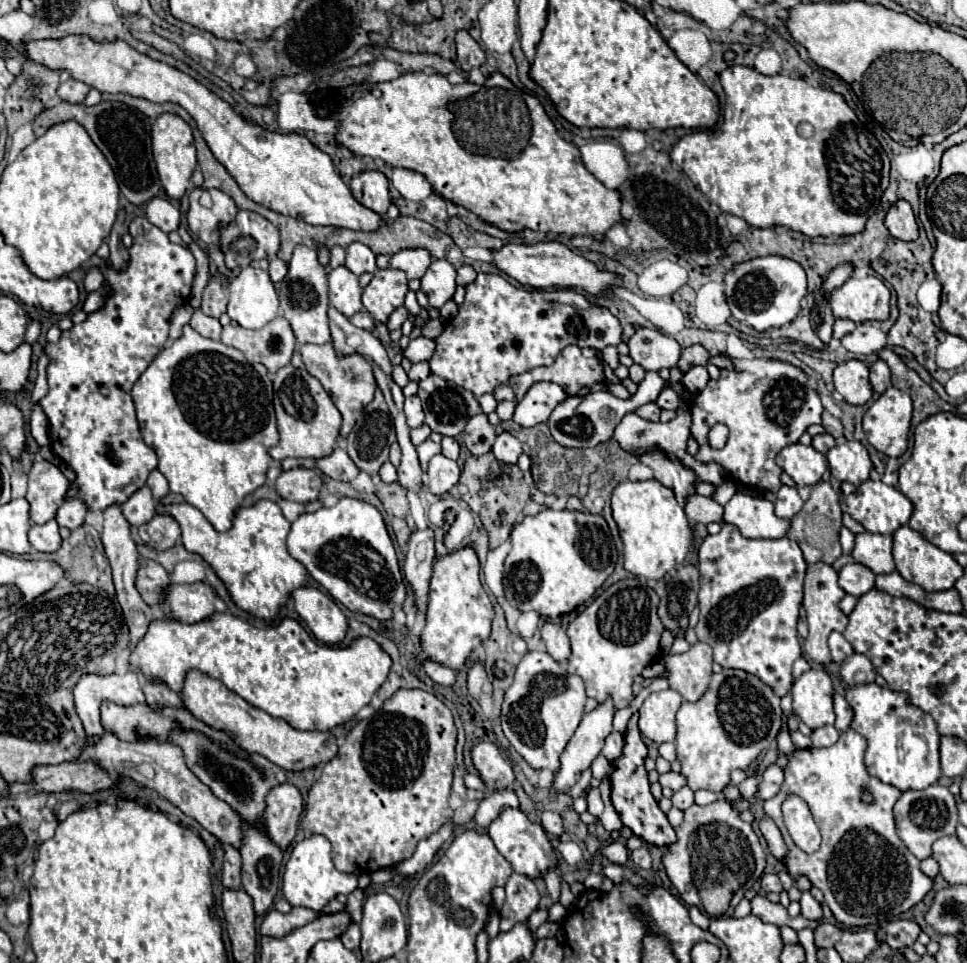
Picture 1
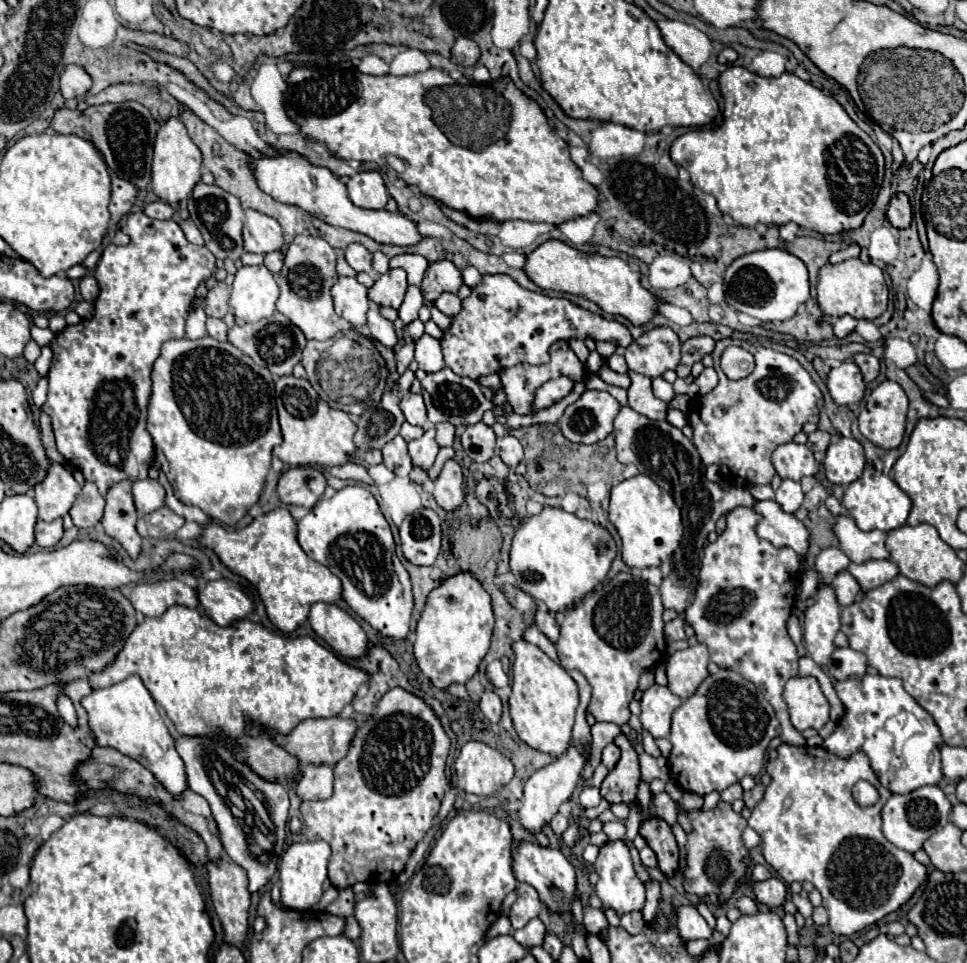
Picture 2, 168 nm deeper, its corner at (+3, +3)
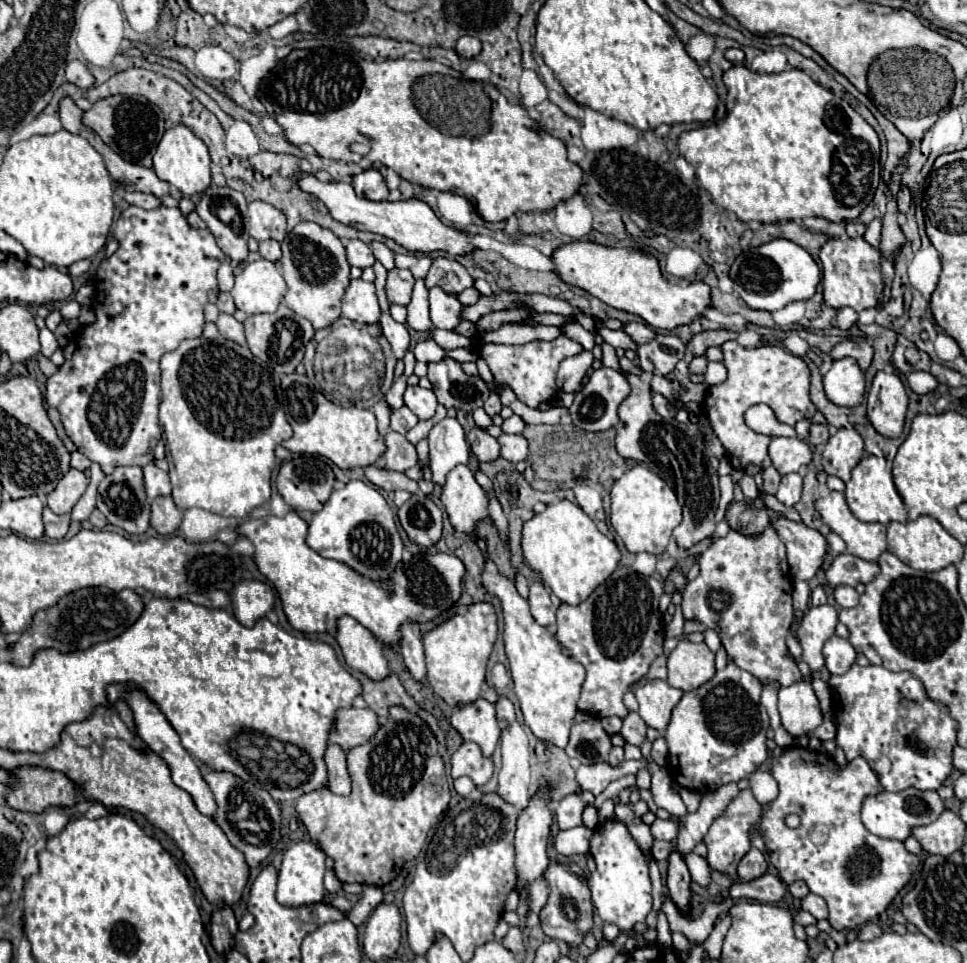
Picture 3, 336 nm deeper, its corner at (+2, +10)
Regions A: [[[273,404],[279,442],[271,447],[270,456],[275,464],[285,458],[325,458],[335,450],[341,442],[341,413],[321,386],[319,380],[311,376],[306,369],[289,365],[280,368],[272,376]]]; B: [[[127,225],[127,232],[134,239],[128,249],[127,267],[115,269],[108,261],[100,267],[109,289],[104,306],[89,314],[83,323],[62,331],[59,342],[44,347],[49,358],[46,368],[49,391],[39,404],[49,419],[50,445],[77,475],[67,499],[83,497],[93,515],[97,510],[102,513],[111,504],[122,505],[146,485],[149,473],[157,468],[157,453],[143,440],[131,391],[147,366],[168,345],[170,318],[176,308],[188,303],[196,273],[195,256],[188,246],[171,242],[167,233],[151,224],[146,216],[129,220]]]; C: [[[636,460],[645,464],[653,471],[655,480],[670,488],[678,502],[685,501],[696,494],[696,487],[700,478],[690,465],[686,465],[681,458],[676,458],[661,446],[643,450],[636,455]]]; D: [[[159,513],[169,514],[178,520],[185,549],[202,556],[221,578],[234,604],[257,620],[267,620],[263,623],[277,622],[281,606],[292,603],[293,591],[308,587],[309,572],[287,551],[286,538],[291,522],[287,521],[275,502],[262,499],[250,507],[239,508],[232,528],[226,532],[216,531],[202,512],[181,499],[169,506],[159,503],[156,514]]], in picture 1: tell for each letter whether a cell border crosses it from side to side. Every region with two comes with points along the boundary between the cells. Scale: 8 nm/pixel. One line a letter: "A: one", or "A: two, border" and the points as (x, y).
A: one
B: one
C: one
D: one

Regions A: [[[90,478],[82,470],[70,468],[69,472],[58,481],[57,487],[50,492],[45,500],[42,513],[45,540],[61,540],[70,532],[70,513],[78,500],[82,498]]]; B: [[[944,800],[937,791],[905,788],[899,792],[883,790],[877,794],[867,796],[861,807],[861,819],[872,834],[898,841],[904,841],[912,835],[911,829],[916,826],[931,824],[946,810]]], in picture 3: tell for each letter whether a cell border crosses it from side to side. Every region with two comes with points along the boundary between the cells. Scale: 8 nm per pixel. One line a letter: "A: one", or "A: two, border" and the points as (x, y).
A: two, border (45, 505), (57, 514), (69, 514)
B: one

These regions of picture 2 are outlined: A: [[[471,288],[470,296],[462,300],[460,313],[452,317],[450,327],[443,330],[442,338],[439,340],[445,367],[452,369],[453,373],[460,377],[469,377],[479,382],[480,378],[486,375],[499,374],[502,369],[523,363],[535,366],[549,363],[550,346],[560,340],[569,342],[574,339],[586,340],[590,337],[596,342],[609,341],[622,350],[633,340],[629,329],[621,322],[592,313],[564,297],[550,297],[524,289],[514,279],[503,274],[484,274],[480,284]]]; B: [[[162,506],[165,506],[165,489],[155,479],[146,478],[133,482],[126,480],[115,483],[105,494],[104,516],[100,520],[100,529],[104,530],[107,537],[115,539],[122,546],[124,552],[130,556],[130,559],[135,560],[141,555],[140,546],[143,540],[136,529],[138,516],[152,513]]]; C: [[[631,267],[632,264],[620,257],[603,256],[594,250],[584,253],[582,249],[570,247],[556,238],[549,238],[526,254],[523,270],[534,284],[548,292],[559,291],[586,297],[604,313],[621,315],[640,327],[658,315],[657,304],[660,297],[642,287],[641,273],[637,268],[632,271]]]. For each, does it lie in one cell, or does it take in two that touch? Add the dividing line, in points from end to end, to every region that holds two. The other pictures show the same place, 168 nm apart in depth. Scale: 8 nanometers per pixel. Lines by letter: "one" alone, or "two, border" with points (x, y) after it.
A: one
B: two, border (133, 482), (130, 492), (135, 510), (139, 515)
C: one

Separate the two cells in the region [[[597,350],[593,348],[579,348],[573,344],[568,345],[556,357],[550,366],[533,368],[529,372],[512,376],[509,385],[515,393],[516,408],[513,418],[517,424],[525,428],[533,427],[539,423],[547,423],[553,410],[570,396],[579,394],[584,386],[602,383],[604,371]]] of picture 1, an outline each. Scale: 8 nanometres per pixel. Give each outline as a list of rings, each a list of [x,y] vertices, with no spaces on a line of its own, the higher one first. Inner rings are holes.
[[[573,344],[568,345],[560,354],[556,357],[555,362],[550,366],[543,366],[533,368],[529,372],[512,376],[509,380],[509,385],[512,392],[515,393],[516,401],[519,401],[525,397],[525,393],[533,384],[539,382],[551,382],[559,384],[563,389],[566,389],[570,396],[576,396],[579,394],[579,390],[584,386],[592,386],[595,383],[602,383],[604,379],[604,371],[600,360],[597,358],[597,350],[593,348],[579,348]]]
[[[539,382],[533,384],[523,399],[516,401],[513,418],[517,424],[525,428],[539,423],[547,423],[553,410],[570,395],[559,384]]]

